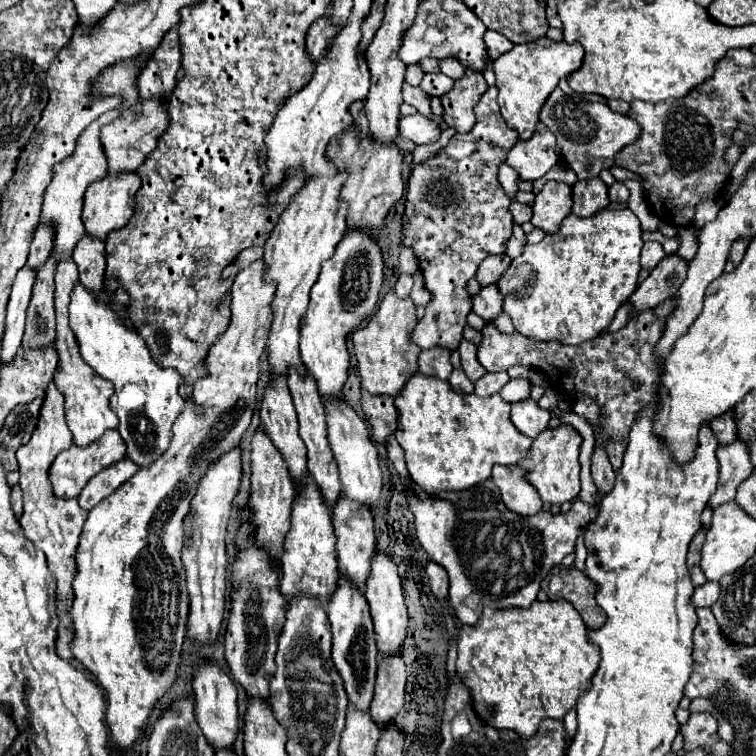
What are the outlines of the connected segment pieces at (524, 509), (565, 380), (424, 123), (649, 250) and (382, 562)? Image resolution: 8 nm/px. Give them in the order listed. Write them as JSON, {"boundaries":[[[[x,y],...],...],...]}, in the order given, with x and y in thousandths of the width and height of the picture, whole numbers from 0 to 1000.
{"boundaries":[[[[656,615],[656,620],[651,620],[651,636],[661,644],[664,663],[675,676],[685,681],[709,681],[717,676],[717,663],[709,647],[704,647],[704,642],[693,636],[690,618]]],[[[852,409],[820,438],[796,440],[772,456],[751,459],[741,451],[709,451],[688,440],[667,443],[651,427],[643,427],[638,435],[640,448],[632,456],[632,478],[643,491],[669,491],[683,480],[696,485],[704,483],[720,491],[730,509],[751,528],[786,528],[794,536],[794,567],[786,567],[788,589],[804,599],[812,623],[817,623],[833,562],[847,538],[862,530],[868,517],[870,491],[862,472],[862,456],[873,448],[873,435],[878,435],[878,425],[868,422],[862,409]]],[[[550,149],[545,155],[529,155],[529,179],[550,192],[563,192],[582,184],[582,168],[571,157]]],[[[857,319],[857,321],[852,321],[852,327],[849,327],[849,340],[847,340],[847,353],[849,356],[865,356],[868,351],[870,351],[870,345],[878,340],[881,335],[878,335],[878,329],[876,329],[876,324],[870,321],[870,319]]],[[[500,729],[497,739],[492,739],[492,755],[484,771],[484,792],[489,800],[492,819],[495,819],[495,840],[497,840],[500,864],[505,869],[519,869],[529,864],[534,845],[537,845],[537,835],[540,835],[540,811],[534,800],[534,787],[532,787],[532,774],[529,774],[529,763],[524,755],[524,745],[505,729]]]]}

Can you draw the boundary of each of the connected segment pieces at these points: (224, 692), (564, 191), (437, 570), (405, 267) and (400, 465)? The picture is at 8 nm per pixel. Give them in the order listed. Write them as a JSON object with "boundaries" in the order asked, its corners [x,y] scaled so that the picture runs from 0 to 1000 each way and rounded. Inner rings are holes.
{"boundaries":[[[[283,877],[267,880],[257,888],[257,925],[259,925],[259,954],[283,991],[307,991],[315,975],[315,935],[312,935],[312,909],[307,898],[291,888]]],[[[725,239],[720,250],[706,261],[704,269],[704,298],[722,306],[722,308],[735,308],[743,290],[754,282],[757,274],[757,250],[749,242],[738,239]]],[[[569,742],[566,750],[563,750],[563,758],[566,758],[566,766],[569,766],[569,779],[571,779],[571,784],[574,784],[582,795],[587,795],[587,792],[593,790],[593,774],[595,774],[590,753],[582,750],[579,745]]],[[[529,321],[526,348],[529,348],[529,358],[532,361],[550,361],[553,358],[553,340],[550,340],[548,329],[545,327],[537,327],[532,321]]],[[[521,575],[513,578],[511,594],[513,594],[513,604],[516,604],[521,620],[529,626],[529,631],[532,631],[532,634],[540,631],[540,626],[537,626],[537,612],[534,612],[534,594],[526,589],[526,583],[524,583]]]]}

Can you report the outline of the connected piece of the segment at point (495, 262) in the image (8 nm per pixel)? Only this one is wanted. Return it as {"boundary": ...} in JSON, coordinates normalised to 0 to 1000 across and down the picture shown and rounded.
{"boundary":[[[661,335],[661,337],[648,337],[643,340],[635,351],[632,351],[632,358],[630,358],[630,369],[632,374],[640,380],[640,377],[648,377],[648,374],[656,374],[661,361],[667,361],[667,356],[672,356],[675,351],[675,340],[669,335]]]}

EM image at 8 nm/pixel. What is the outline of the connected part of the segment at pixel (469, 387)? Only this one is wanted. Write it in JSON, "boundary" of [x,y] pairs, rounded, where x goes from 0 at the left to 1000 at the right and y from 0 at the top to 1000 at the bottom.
{"boundary":[[[601,488],[595,501],[598,501],[598,512],[603,517],[608,517],[608,520],[627,520],[627,507],[616,499],[616,493],[611,488]]]}

